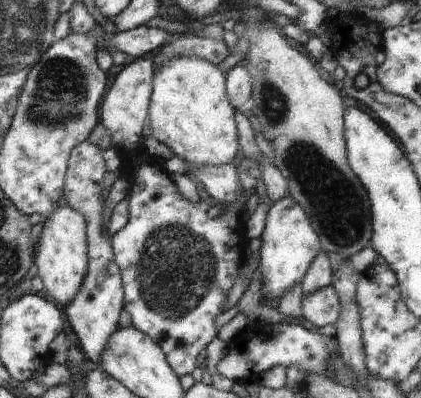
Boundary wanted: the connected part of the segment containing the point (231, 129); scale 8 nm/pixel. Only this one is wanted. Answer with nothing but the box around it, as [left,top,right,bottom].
[149,56,240,164]

